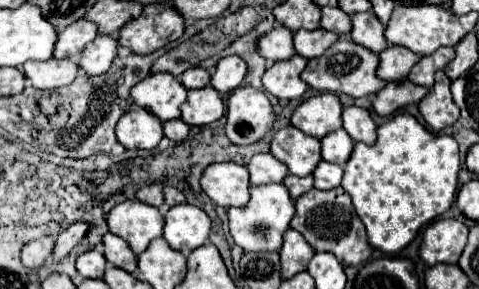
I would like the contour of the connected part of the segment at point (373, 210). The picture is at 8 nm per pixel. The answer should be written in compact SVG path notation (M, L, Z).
M398 113L388 123L378 127L378 139L374 145L354 145L354 151L344 169L342 187L350 193L356 213L366 227L368 243L382 253L396 253L416 237L422 225L430 223L434 217L450 209L458 187L458 171L460 155L454 137L430 133L410 113Z

